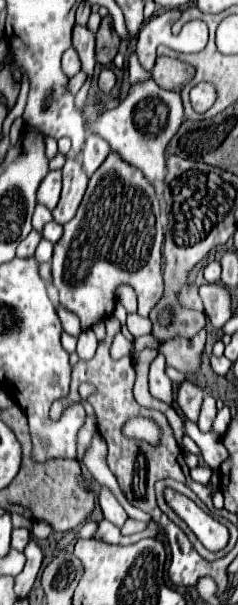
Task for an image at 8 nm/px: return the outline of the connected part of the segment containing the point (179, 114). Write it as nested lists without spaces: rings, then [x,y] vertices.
[[[146,79],[136,87],[132,87],[126,99],[116,109],[110,109],[106,113],[100,113],[100,111],[102,111],[102,105],[98,99],[86,103],[84,117],[86,117],[88,129],[92,133],[98,133],[102,139],[106,139],[110,147],[122,155],[124,161],[130,161],[130,165],[142,169],[148,181],[154,181],[154,179],[162,181],[166,175],[166,165],[164,165],[166,145],[184,121],[180,95],[158,87],[152,79]]]

